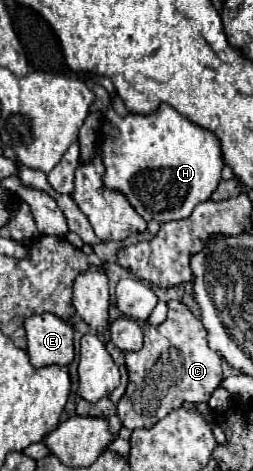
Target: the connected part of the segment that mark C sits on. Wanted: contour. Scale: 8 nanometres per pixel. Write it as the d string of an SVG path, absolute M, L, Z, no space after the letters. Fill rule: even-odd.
M167 302L169 312L165 322L159 326L145 324L145 344L137 352L125 354L125 364L129 370L127 392L117 404L117 416L129 430L151 428L155 422L165 418L169 412L185 402L207 402L211 392L221 384L221 356L209 348L207 332L199 318L179 302ZM161 356L161 366L155 362Z

